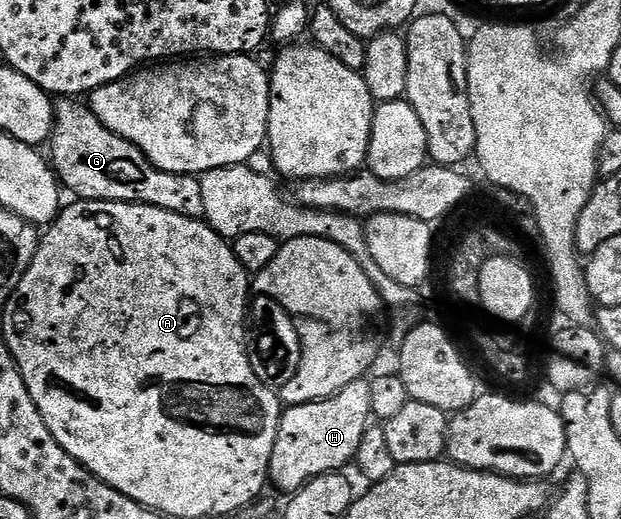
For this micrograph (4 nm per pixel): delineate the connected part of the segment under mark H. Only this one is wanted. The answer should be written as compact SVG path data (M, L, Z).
M363 377L350 382L330 399L285 408L270 462L268 477L271 484L275 484L284 494L291 495L317 476L345 470L345 466L358 456L359 447L372 421L371 407L370 379Z

